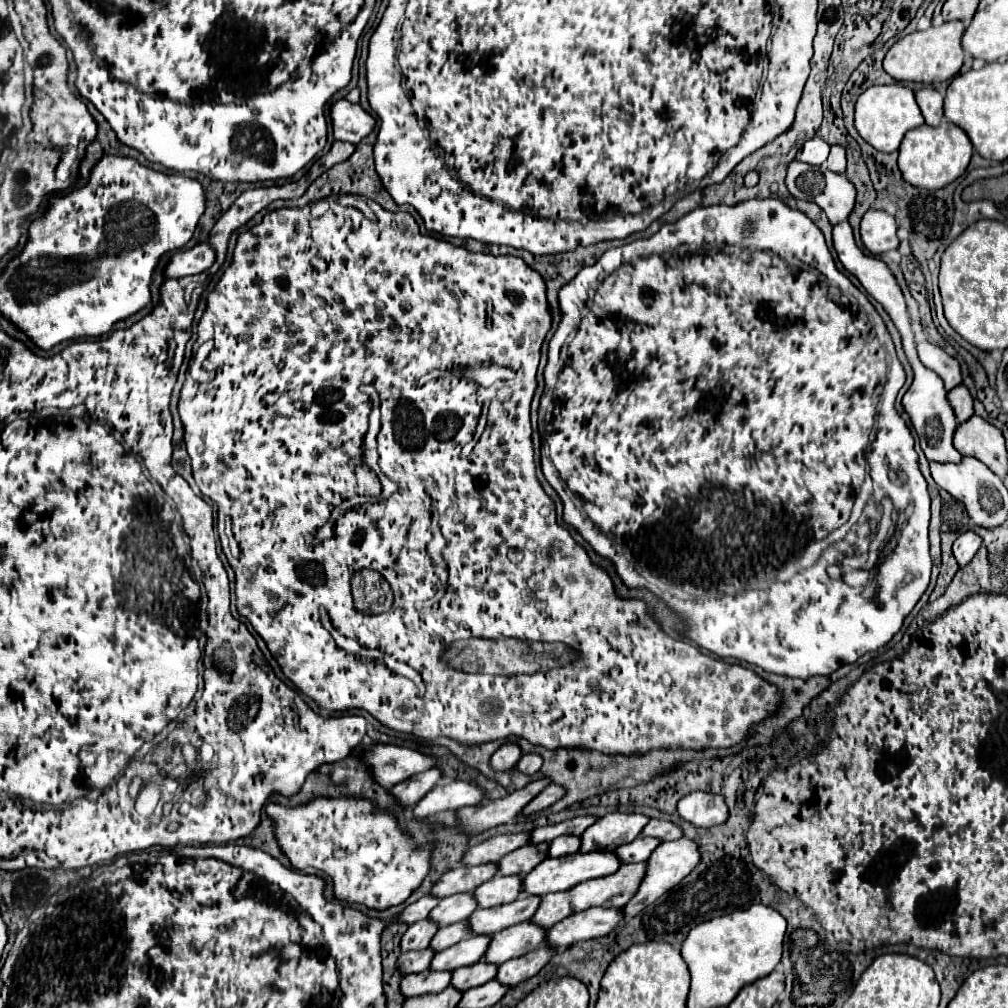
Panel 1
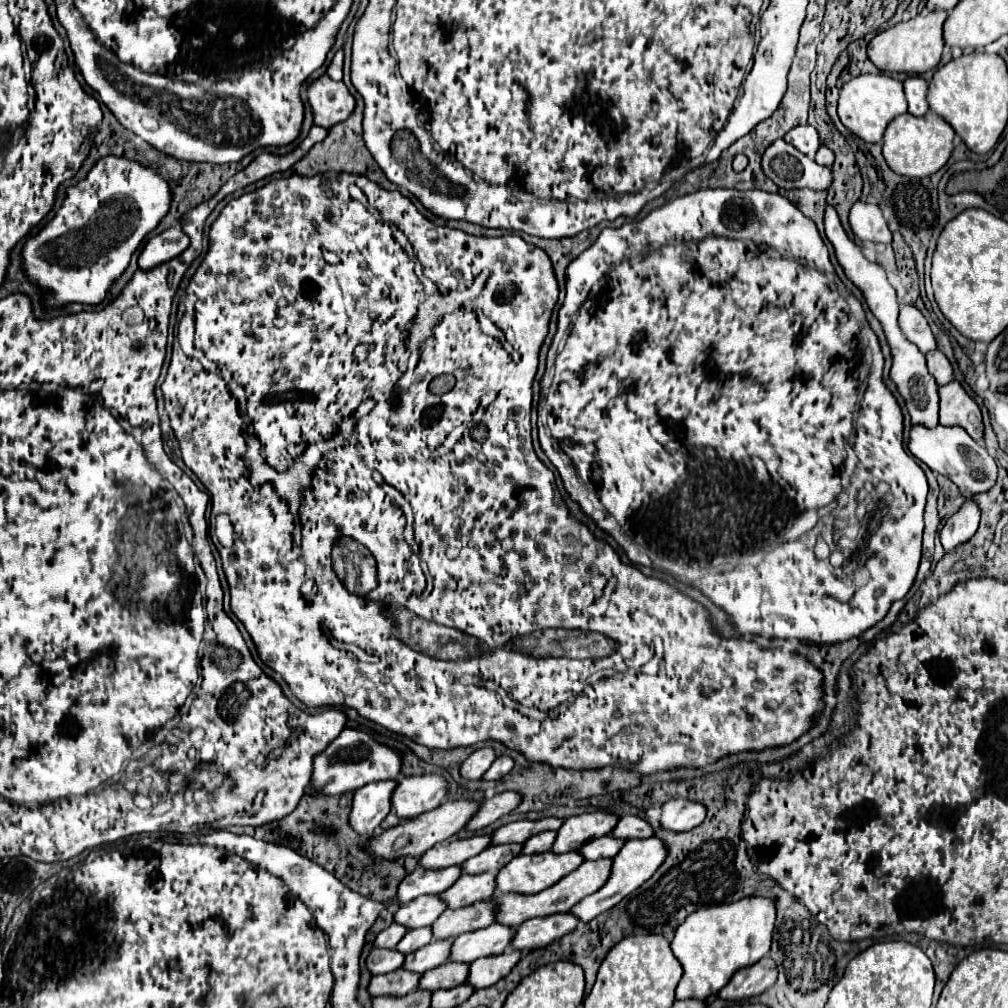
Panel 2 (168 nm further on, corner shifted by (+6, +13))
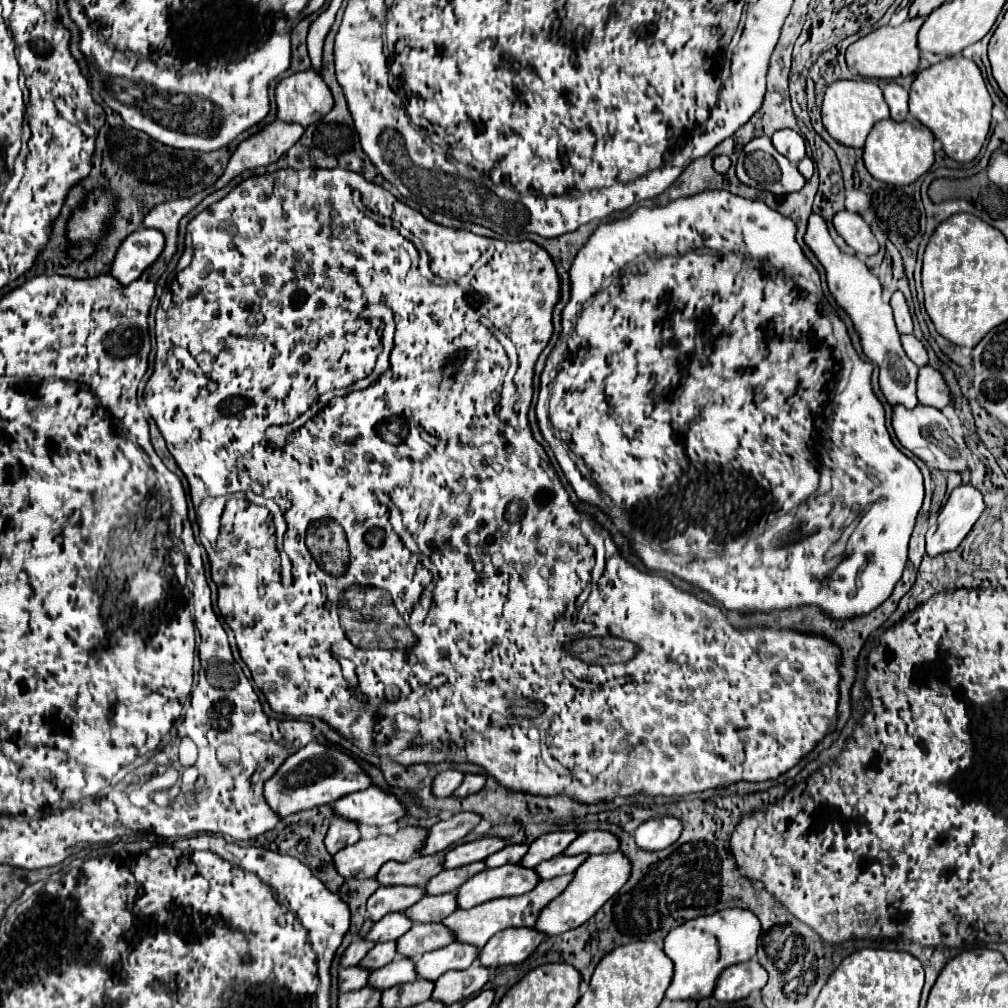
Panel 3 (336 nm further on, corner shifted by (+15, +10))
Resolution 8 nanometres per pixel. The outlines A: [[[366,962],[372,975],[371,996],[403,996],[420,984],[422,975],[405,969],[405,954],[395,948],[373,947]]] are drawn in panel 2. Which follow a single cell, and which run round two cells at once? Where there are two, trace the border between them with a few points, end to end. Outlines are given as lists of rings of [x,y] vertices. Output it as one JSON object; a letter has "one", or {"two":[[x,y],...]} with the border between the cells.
{"A":{"two":[[403,967],[387,971],[372,976]]}}

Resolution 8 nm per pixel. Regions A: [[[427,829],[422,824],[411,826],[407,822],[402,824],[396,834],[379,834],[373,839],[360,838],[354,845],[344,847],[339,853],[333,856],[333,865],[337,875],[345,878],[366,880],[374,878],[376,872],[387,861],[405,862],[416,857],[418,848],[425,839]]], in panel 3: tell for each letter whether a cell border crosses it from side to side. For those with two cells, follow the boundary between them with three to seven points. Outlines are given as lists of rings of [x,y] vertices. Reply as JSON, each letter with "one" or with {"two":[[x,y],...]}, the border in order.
{"A":"one"}

